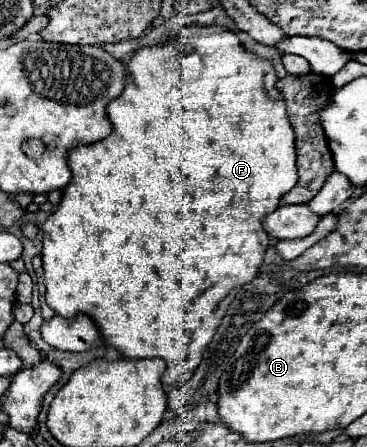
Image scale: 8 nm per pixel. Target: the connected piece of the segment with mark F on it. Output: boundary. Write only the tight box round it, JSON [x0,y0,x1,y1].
[41,26,297,386]

